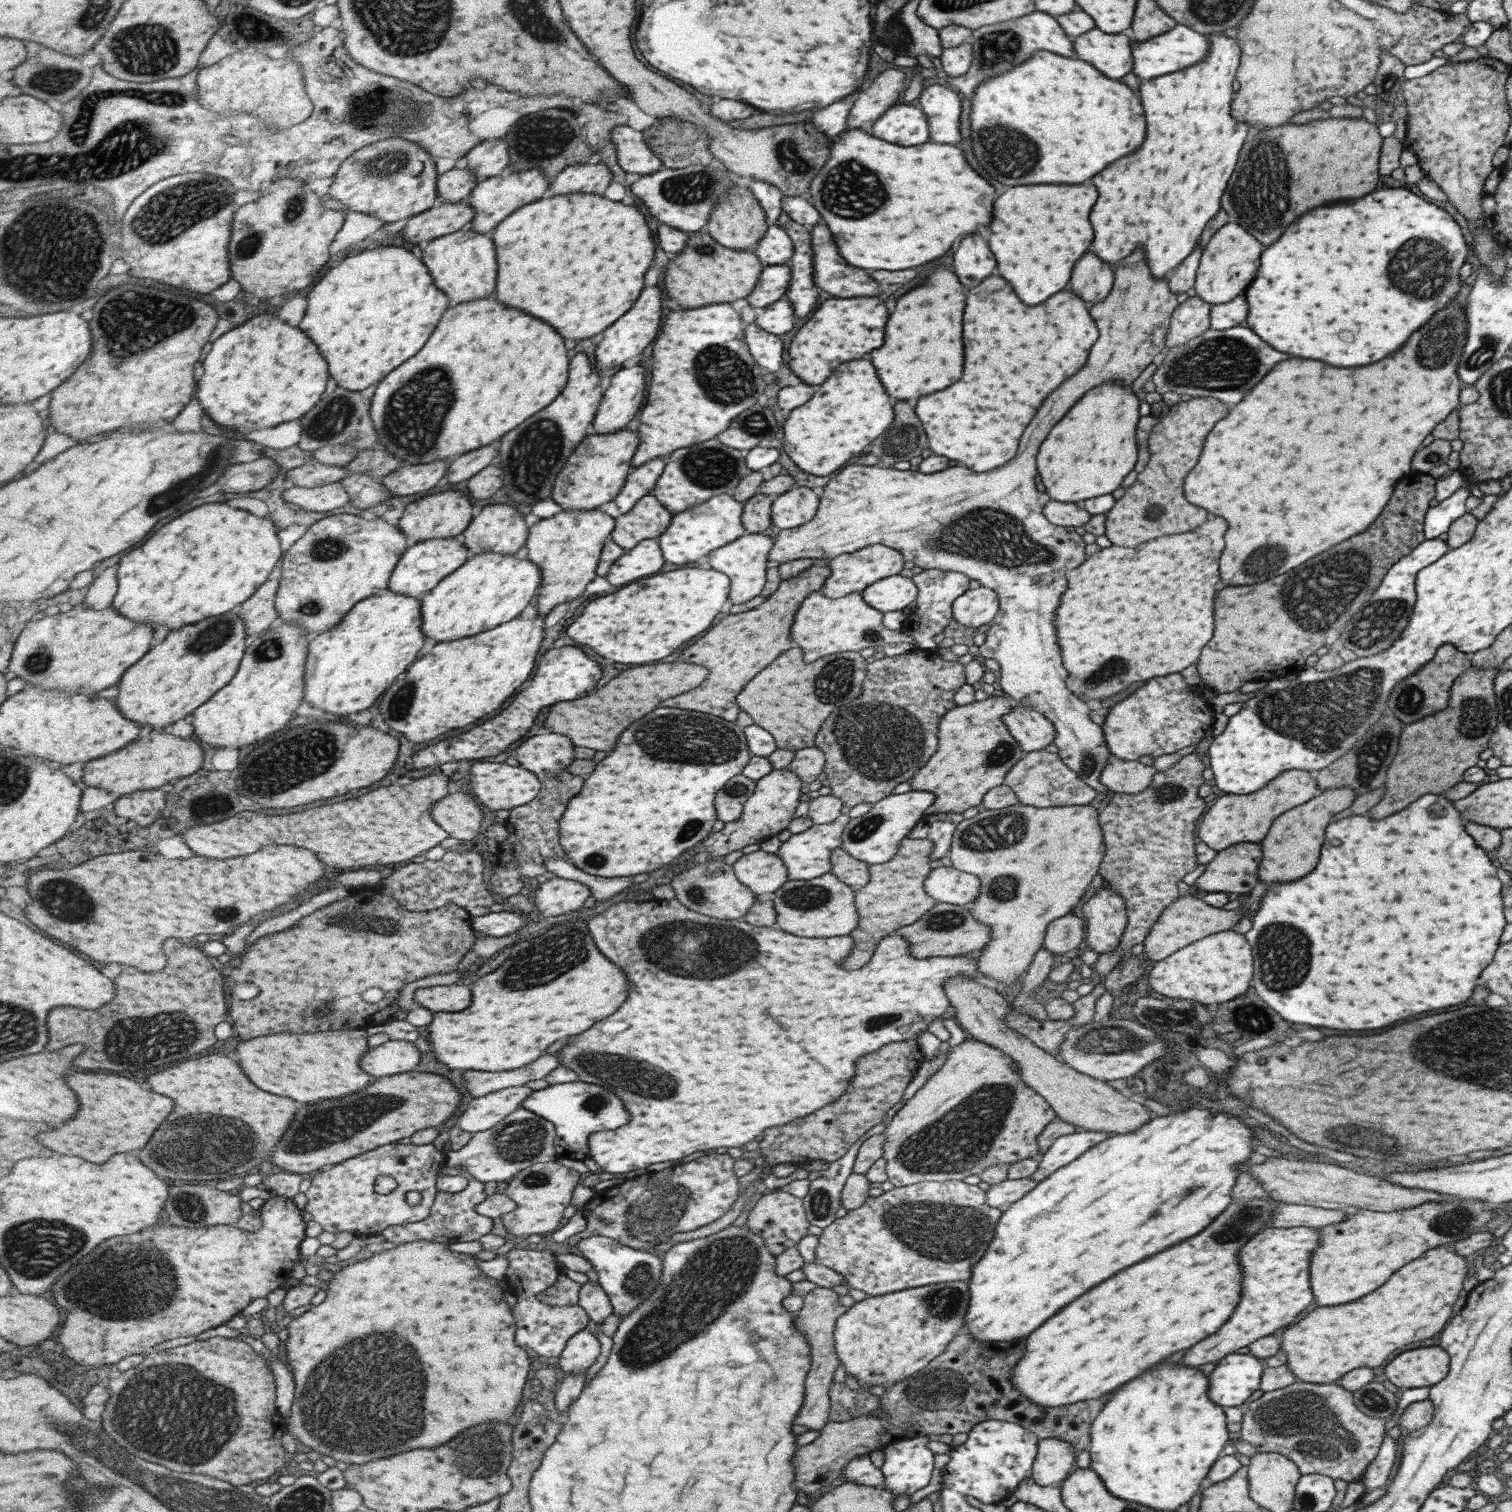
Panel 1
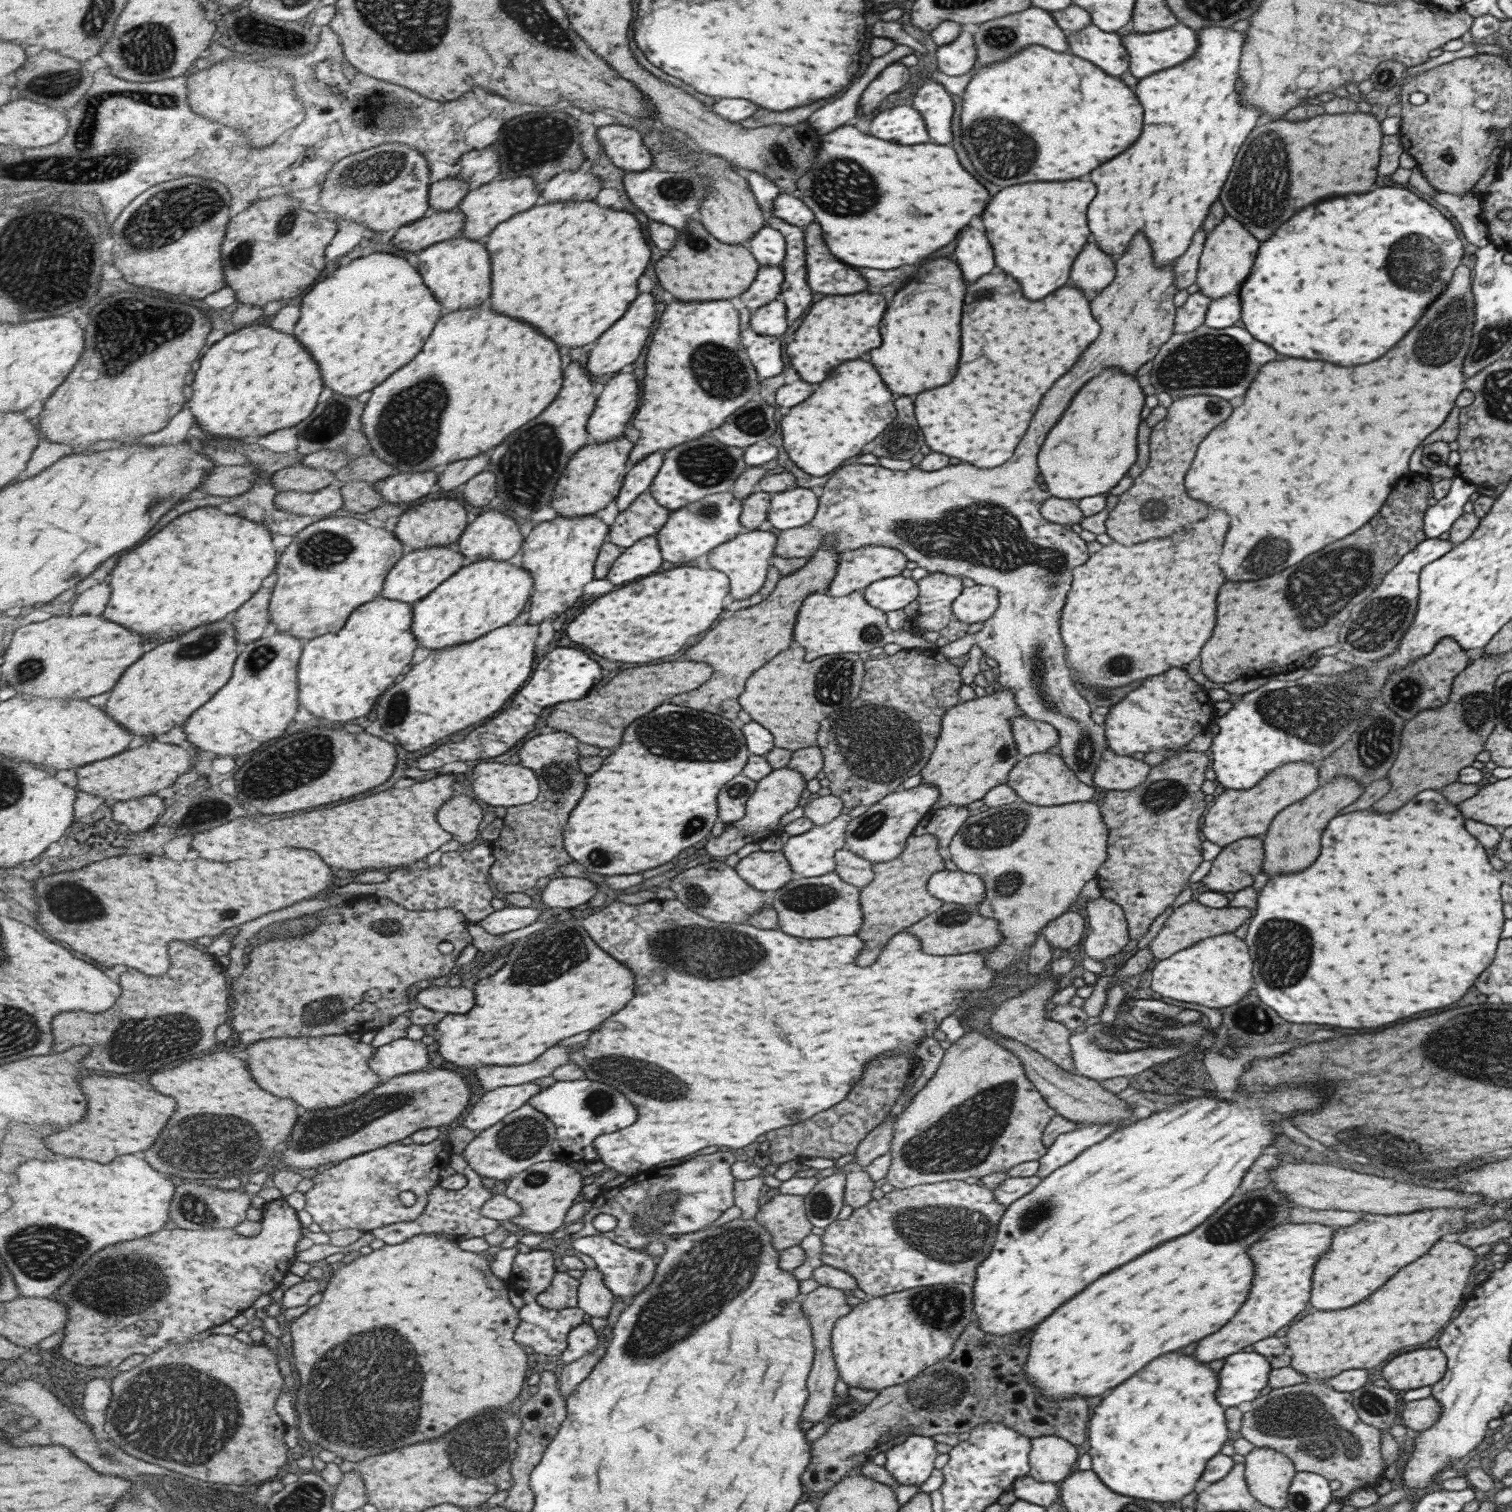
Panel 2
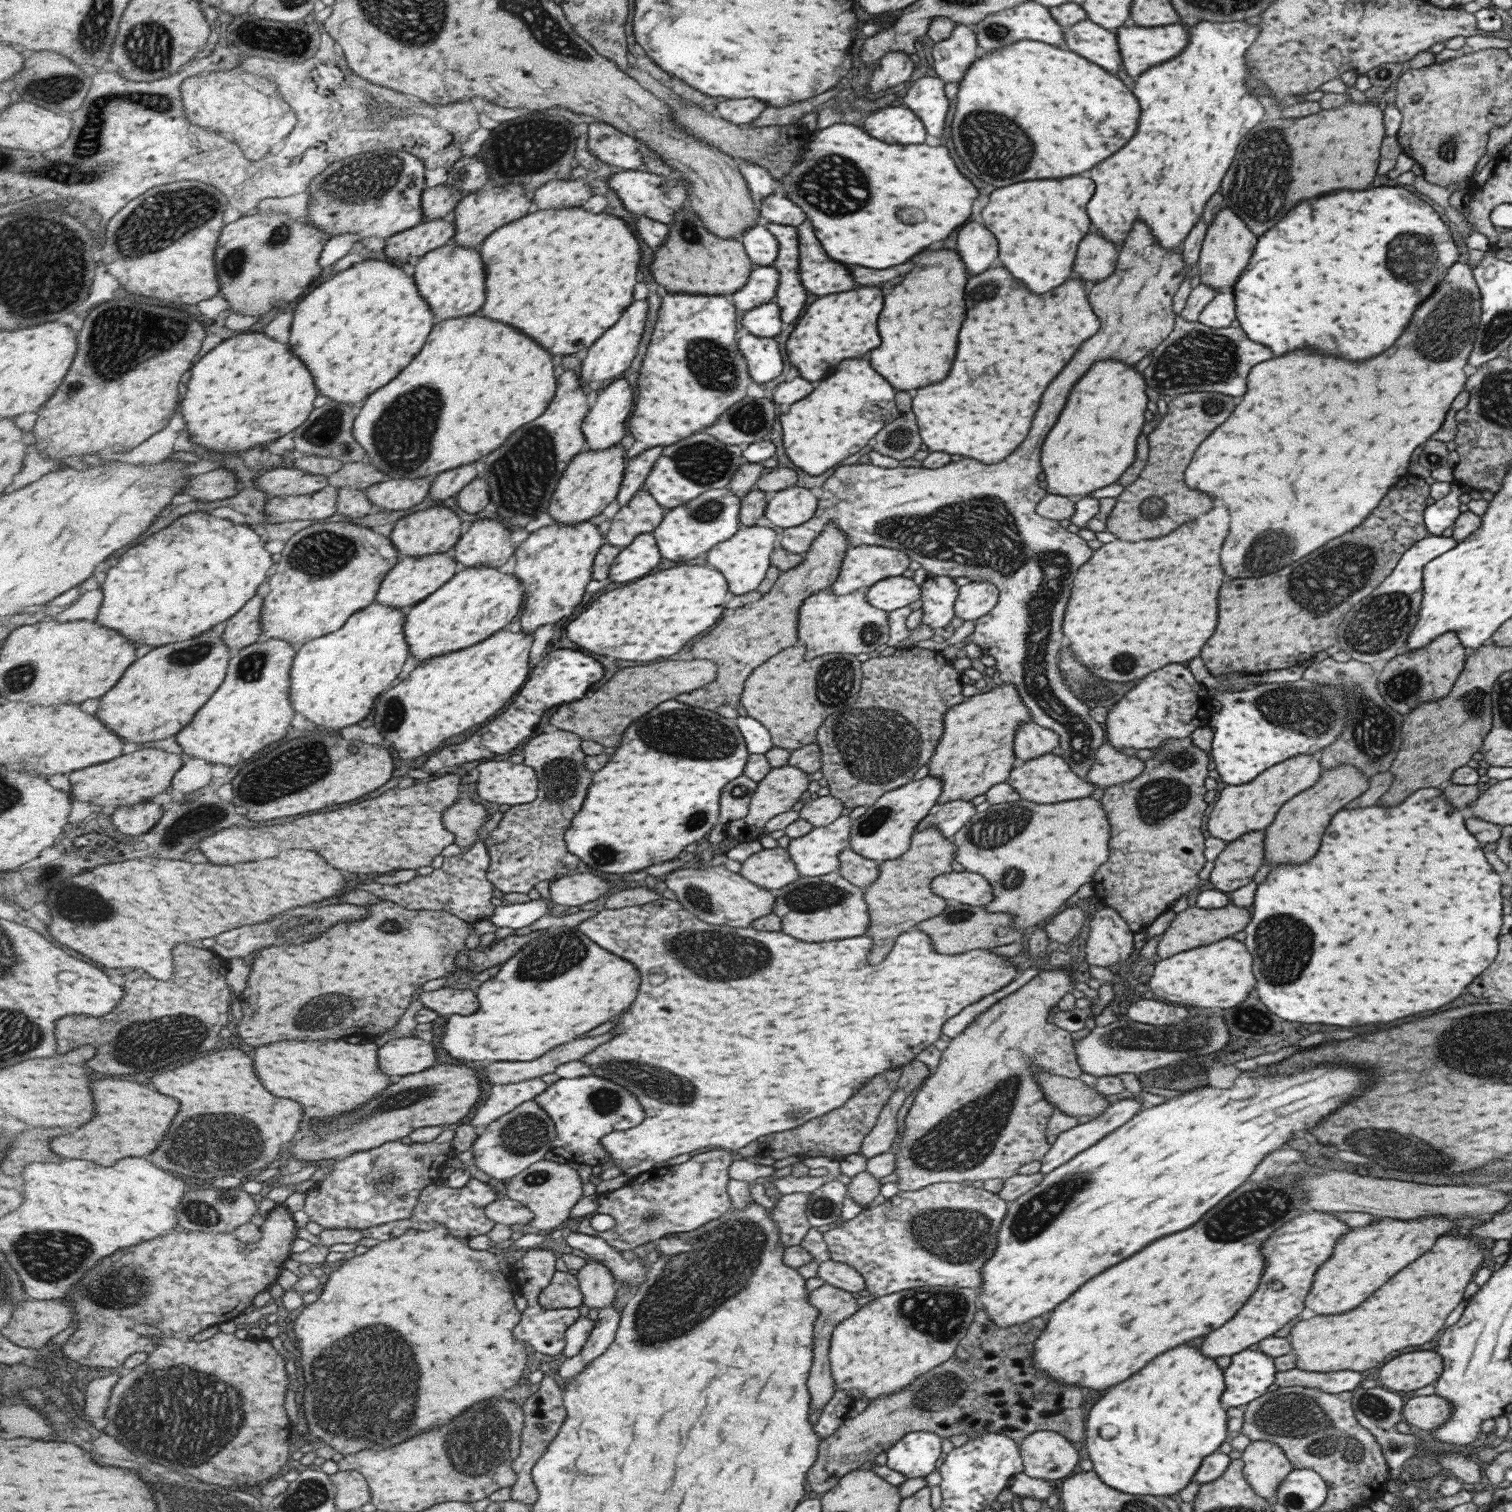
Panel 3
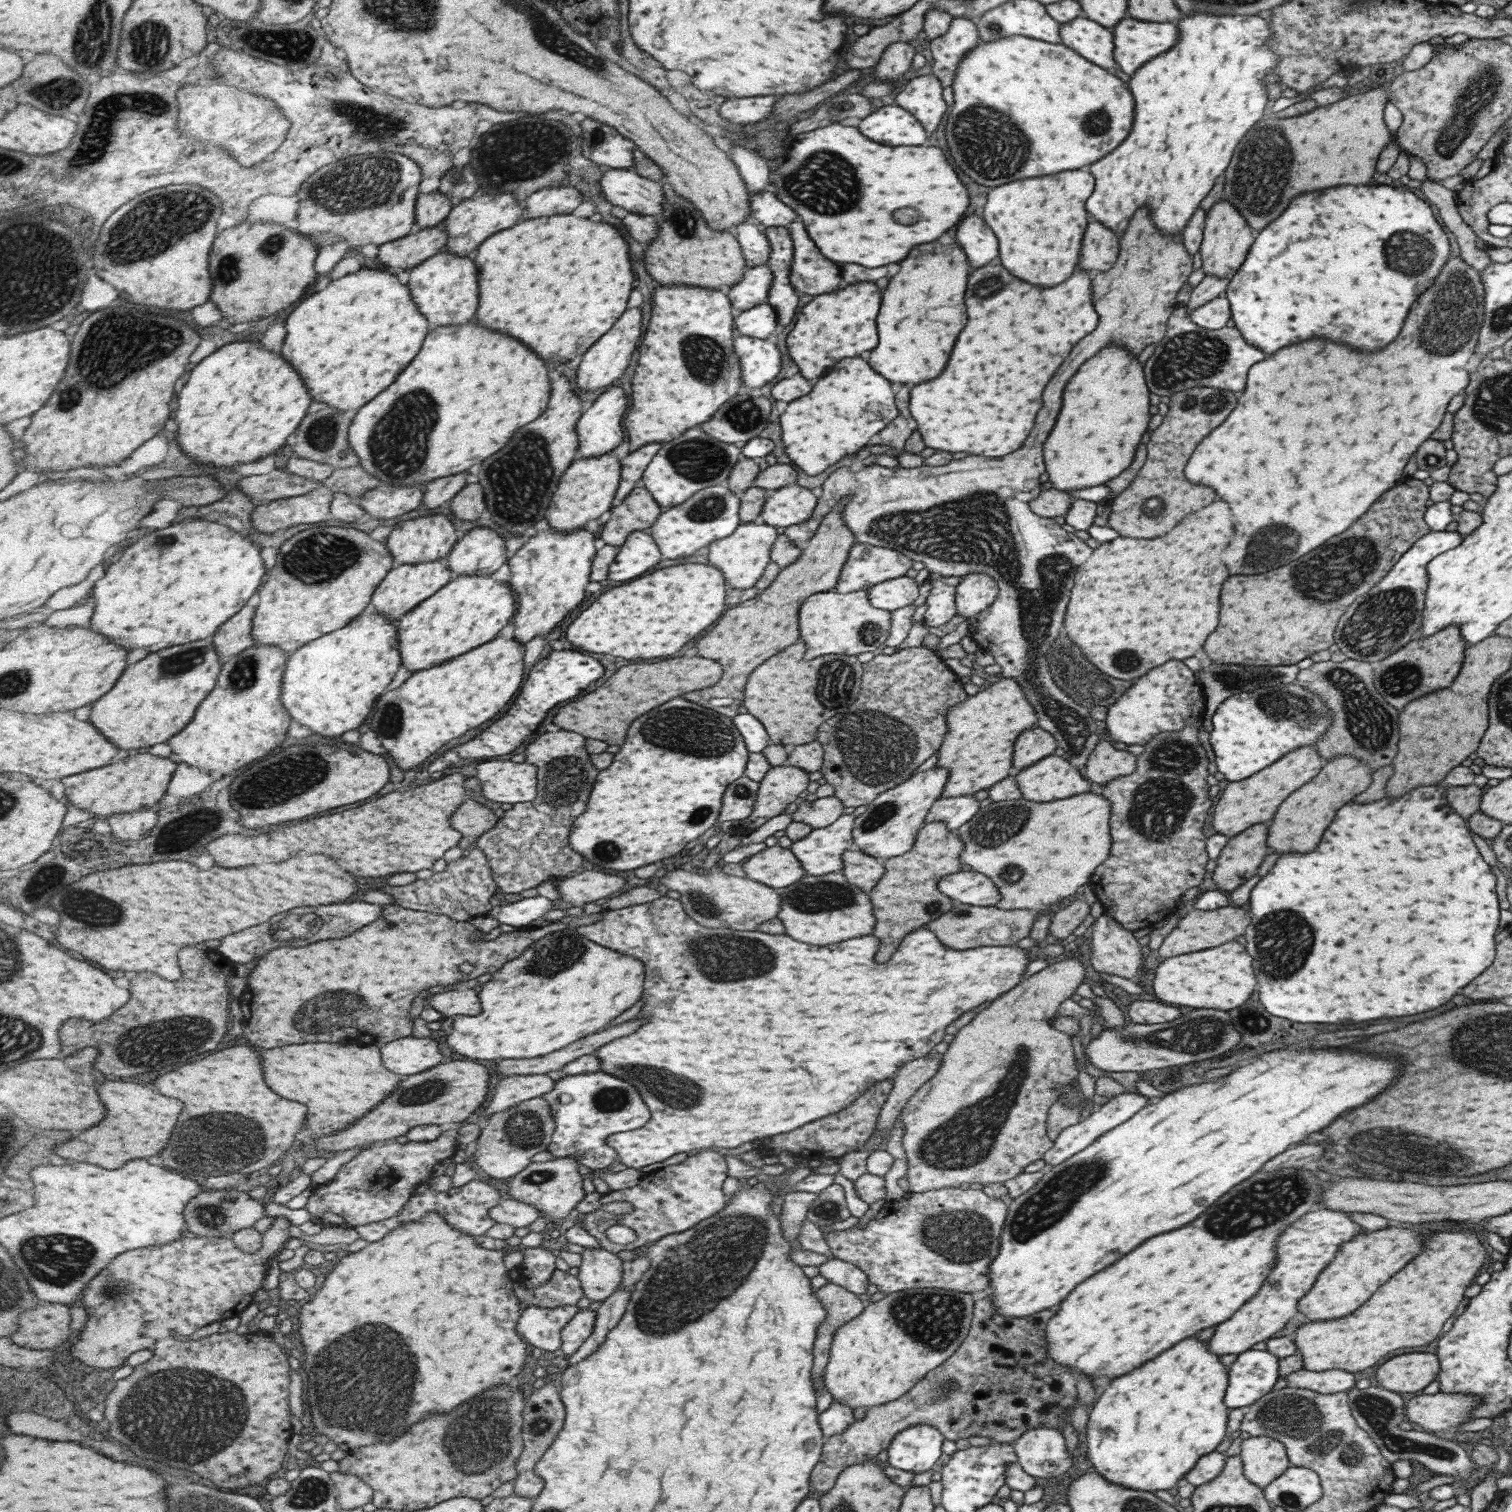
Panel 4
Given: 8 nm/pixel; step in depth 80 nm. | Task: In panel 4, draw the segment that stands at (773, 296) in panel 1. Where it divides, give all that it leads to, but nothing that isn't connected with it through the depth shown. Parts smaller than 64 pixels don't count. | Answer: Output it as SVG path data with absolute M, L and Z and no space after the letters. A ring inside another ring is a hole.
M764 264L748 267L741 282L728 290L734 308L745 311L765 303L771 279L771 271Z

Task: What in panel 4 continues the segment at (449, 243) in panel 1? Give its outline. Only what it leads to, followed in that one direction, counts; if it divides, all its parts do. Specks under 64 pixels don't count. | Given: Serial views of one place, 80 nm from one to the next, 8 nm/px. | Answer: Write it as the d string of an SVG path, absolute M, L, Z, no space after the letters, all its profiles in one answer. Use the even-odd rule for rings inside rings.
M444 249L411 270L408 286L412 297L428 318L431 331L450 325L467 324L479 306L480 267L475 260Z

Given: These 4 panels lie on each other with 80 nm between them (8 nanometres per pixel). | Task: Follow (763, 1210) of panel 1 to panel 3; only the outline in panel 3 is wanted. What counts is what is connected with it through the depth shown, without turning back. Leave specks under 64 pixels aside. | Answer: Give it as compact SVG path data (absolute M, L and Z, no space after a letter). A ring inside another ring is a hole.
M808 1193L781 1195L773 1209L768 1210L773 1222L780 1230L780 1242L783 1248L798 1245L810 1224L806 1217Z

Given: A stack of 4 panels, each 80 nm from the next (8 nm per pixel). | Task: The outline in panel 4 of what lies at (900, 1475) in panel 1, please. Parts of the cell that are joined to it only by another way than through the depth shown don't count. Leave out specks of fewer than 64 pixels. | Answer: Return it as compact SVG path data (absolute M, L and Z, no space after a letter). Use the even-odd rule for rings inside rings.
M917 1424L900 1430L887 1445L885 1464L914 1474L925 1472L937 1462L944 1439L933 1426Z

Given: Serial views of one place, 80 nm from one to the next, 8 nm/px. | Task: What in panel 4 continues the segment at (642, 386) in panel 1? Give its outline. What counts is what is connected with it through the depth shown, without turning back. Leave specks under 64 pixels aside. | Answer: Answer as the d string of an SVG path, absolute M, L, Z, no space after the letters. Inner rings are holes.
M611 387L601 394L596 404L580 418L580 450L576 461L603 456L621 446L628 408L629 398L623 388Z

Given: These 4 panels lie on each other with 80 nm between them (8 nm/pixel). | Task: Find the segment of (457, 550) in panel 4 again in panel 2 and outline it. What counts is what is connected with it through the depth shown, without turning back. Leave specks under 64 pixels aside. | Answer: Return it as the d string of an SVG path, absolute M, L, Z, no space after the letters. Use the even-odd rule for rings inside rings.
M501 511L479 514L457 542L467 563L481 560L509 560L524 546L521 526Z

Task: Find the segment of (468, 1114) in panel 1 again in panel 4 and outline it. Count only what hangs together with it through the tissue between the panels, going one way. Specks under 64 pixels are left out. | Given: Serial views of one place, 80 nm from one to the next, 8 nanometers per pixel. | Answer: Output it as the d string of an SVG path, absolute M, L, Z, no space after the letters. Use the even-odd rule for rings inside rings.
M526 1074L505 1078L485 1110L485 1117L491 1118L492 1114L511 1109L522 1102L544 1097L555 1086L556 1082L549 1074Z

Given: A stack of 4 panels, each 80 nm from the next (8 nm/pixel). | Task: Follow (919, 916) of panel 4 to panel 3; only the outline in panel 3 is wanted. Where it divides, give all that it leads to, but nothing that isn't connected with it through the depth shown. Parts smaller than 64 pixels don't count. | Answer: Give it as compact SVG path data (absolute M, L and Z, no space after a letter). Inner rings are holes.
M925 828L915 832L911 836L909 848L901 856L878 862L879 876L869 888L865 888L863 898L869 910L869 928L865 936L869 936L873 942L869 964L881 962L901 932L907 932L911 926L937 916L948 903L933 894L930 884L935 876L952 872L951 861L954 860L956 846L949 839L945 840L935 829Z

